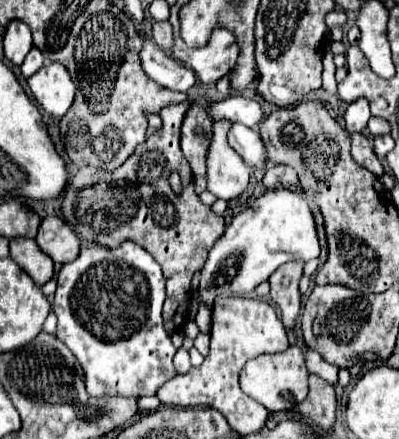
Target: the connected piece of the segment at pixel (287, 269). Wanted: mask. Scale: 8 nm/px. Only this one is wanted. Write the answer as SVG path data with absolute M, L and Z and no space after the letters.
M302 261L284 263L282 267L278 267L278 271L274 271L274 275L270 275L270 297L280 307L286 329L294 327L294 321L300 311L298 283L302 277L302 267Z

